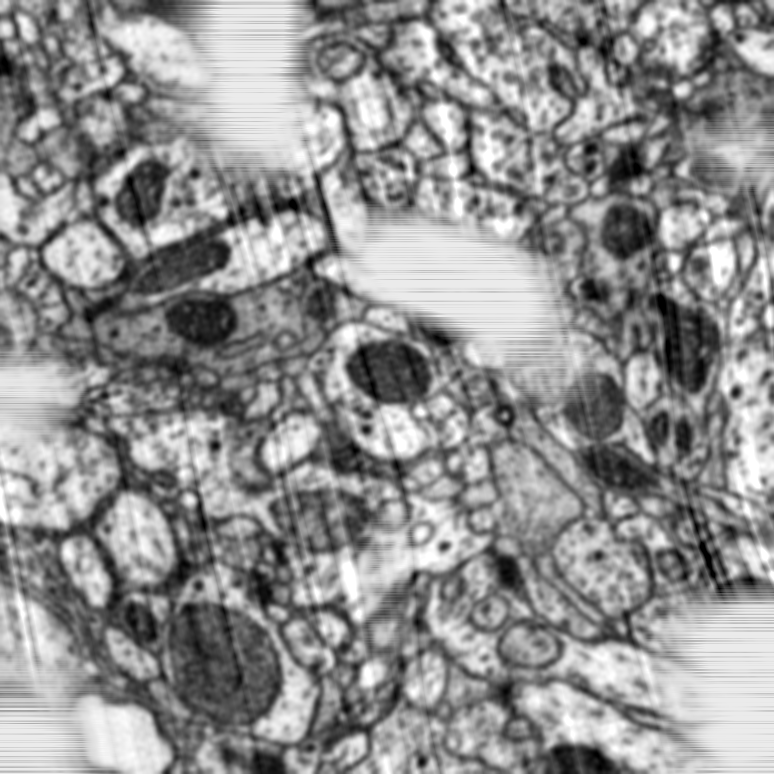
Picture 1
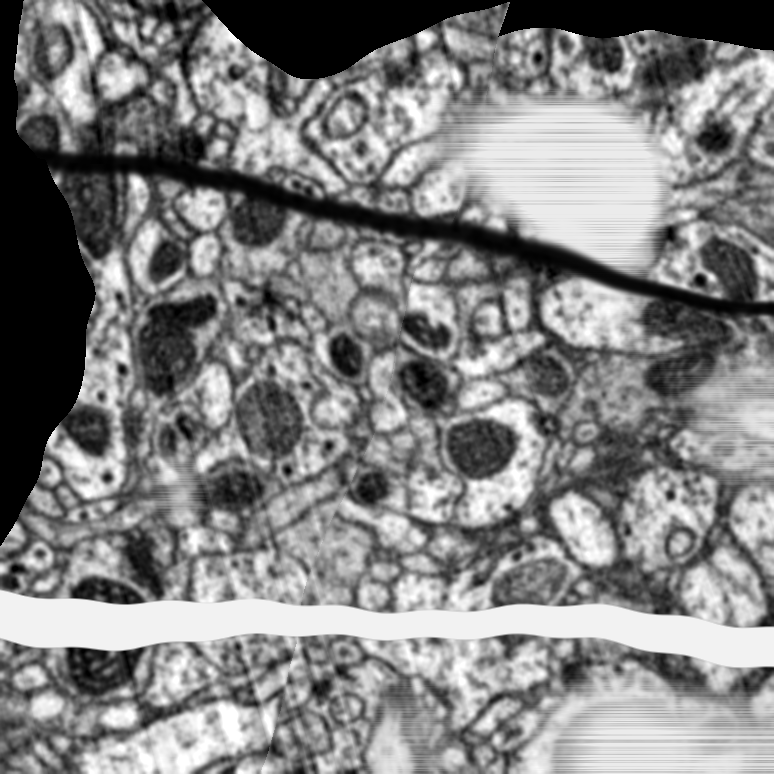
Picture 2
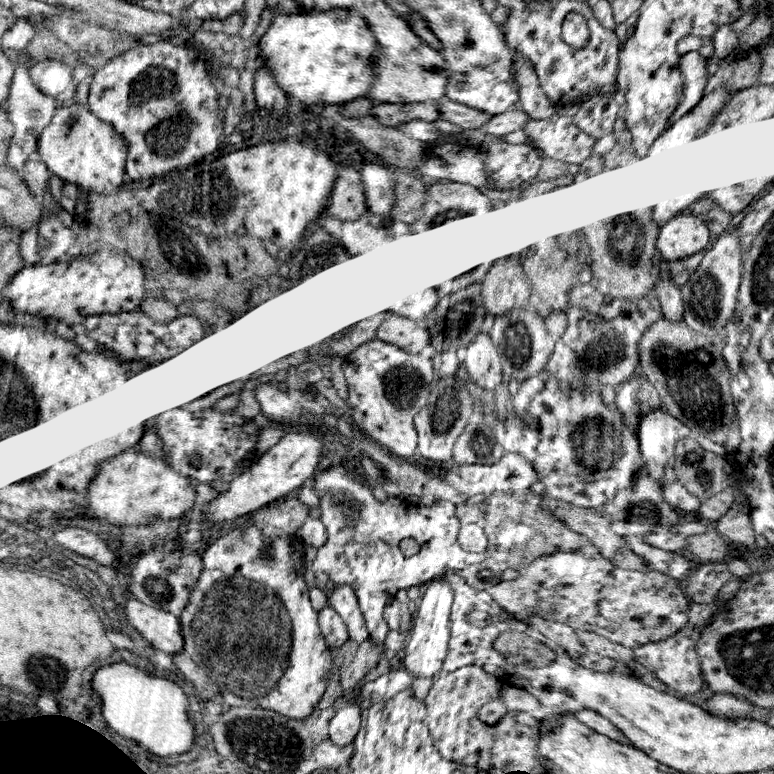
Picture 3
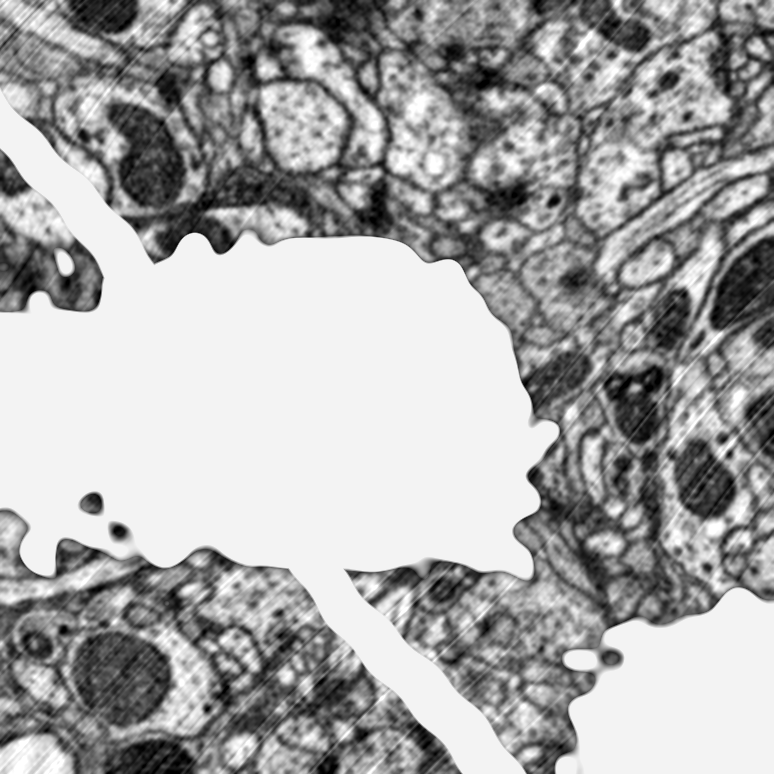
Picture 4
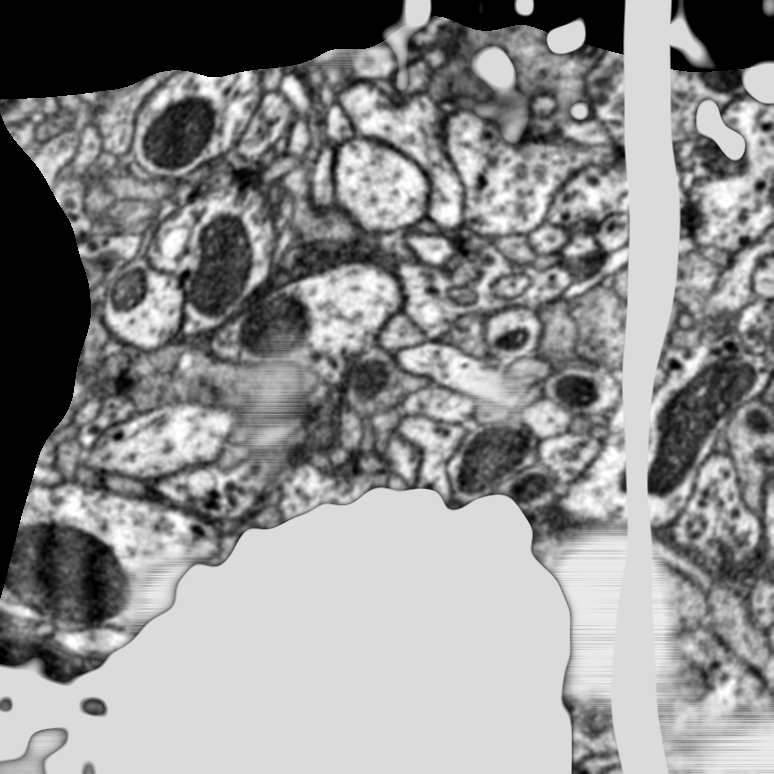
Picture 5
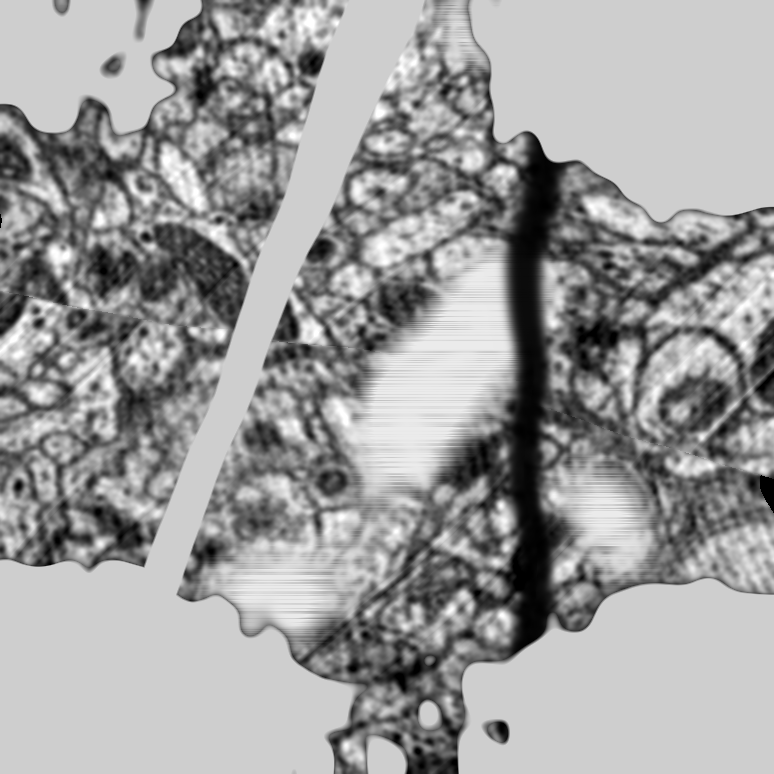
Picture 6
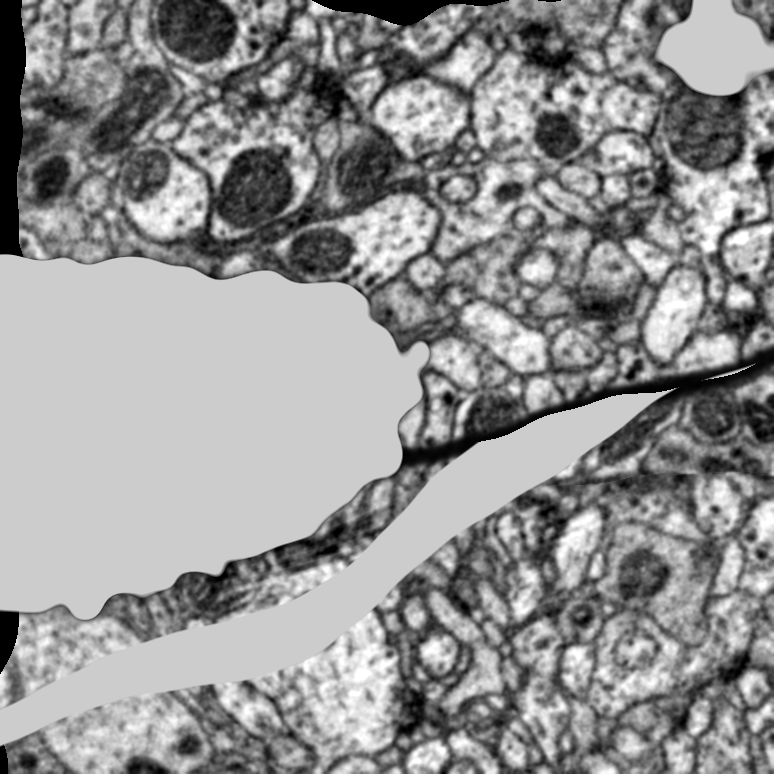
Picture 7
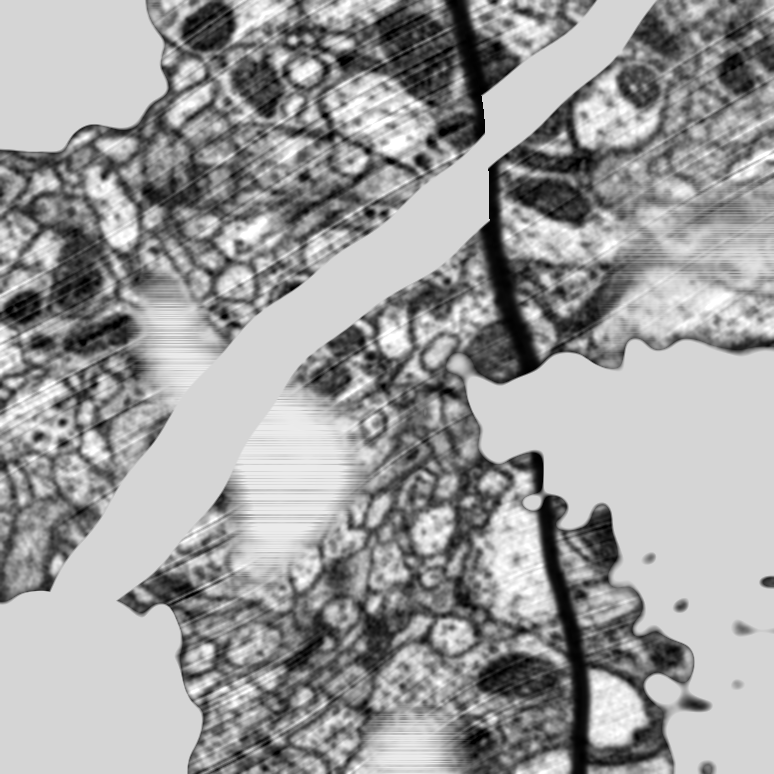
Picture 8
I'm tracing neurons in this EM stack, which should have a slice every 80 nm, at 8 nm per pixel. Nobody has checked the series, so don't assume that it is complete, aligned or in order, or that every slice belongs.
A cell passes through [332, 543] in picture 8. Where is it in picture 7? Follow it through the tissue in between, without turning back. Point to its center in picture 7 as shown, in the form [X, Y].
[541, 704]

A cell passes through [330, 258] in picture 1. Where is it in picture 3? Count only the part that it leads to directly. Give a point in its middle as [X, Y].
[378, 239]

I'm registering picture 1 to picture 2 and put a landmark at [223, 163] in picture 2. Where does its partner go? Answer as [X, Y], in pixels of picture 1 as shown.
[663, 130]

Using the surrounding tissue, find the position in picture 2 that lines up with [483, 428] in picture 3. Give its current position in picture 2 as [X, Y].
[378, 469]

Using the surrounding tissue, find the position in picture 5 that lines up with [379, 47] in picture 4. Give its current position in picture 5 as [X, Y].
[441, 105]

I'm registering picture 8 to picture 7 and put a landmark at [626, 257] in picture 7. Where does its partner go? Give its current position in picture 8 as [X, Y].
[149, 149]

